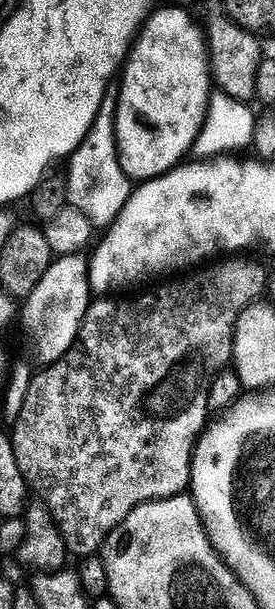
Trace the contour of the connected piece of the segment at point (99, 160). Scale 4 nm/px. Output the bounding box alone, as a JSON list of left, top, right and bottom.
[65,93,132,229]

